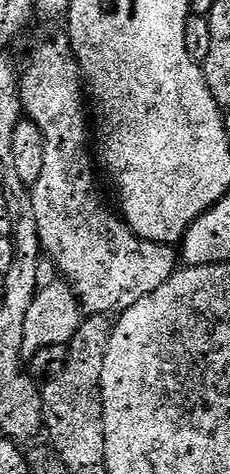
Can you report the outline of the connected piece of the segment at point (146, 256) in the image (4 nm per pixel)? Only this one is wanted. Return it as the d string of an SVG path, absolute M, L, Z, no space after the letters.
M67 47L38 49L28 69L23 69L18 87L23 115L42 130L44 139L44 165L30 204L43 255L56 263L64 275L61 277L72 285L85 313L124 312L146 294L154 294L178 271L177 249L135 236L123 219L104 205L96 185L94 152L90 144L88 148L80 66L71 51Z

